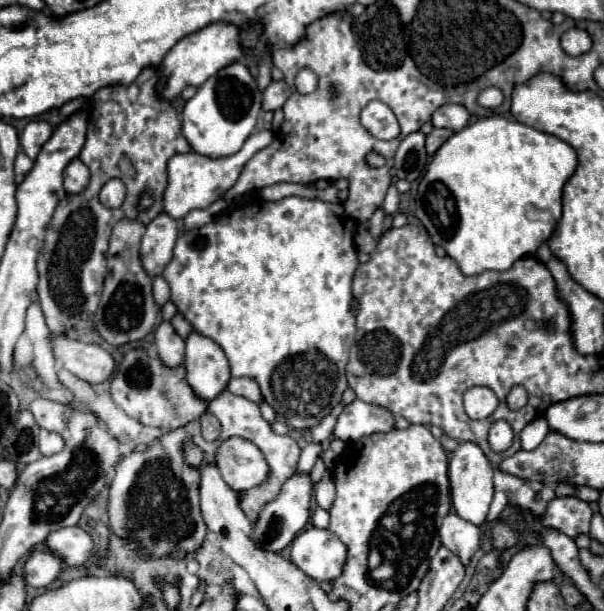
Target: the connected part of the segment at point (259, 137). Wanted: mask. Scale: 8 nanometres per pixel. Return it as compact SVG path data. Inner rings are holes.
M272 131L252 133L238 153L234 153L230 157L222 157L222 159L202 157L194 151L184 153L184 155L174 155L168 161L168 185L166 185L166 191L164 191L164 211L172 219L180 221L194 209L206 209L208 205L212 205L216 199L220 199L236 183L244 163L250 161L254 153L268 147L272 143L272 139L274 139Z

